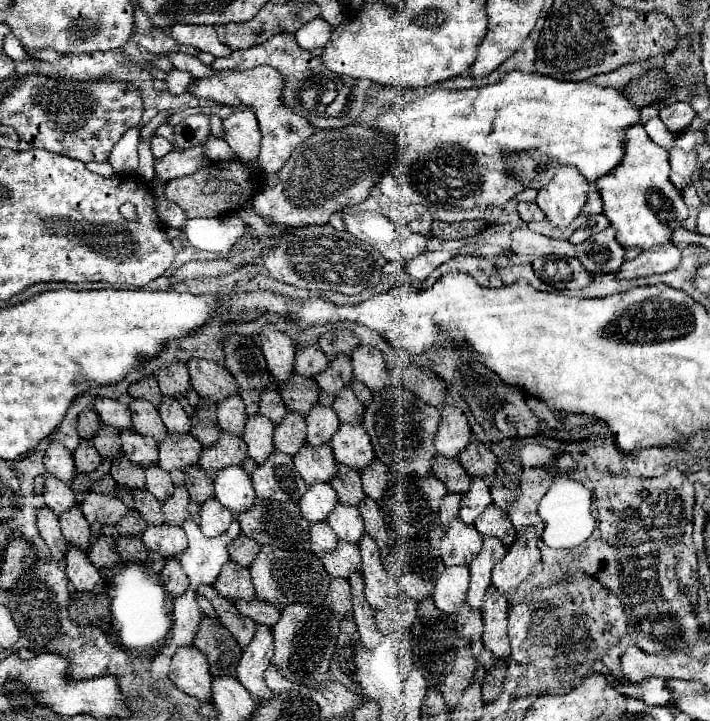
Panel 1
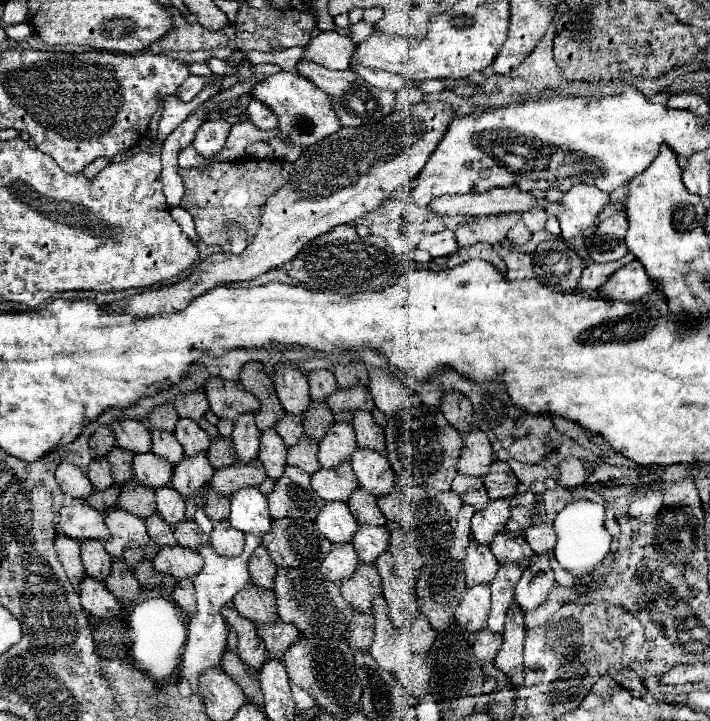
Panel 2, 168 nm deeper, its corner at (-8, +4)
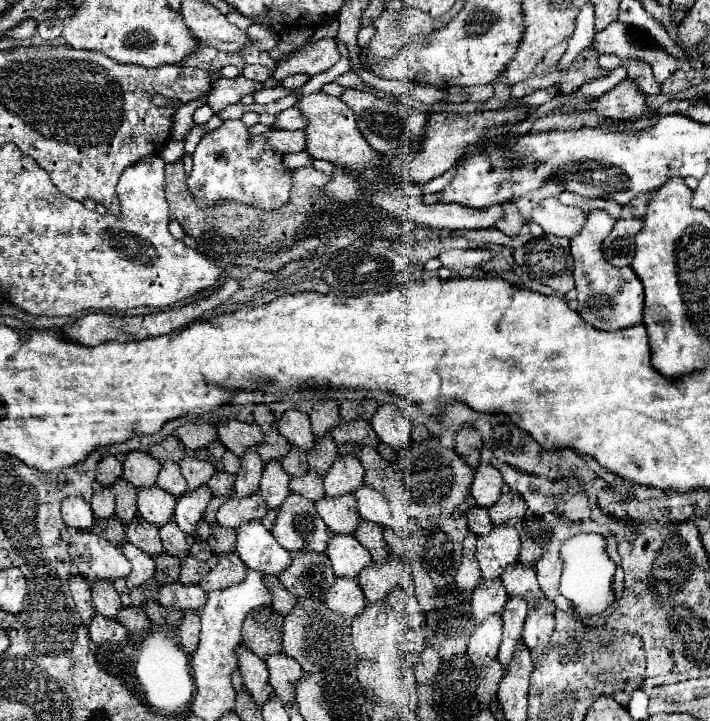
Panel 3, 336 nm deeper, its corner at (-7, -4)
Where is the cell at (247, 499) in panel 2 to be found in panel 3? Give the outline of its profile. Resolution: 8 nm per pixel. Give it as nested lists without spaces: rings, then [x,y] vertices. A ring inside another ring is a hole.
[[[260,522],[238,528],[236,552],[246,568],[272,576],[282,574],[292,560],[290,552],[286,552]]]

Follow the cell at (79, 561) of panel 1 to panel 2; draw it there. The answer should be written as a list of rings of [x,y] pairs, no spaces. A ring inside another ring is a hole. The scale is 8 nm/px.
[[[85,576],[81,580],[81,604],[87,612],[99,618],[113,618],[121,612],[121,604],[111,596],[105,584],[99,584],[99,580],[89,580],[91,576]]]

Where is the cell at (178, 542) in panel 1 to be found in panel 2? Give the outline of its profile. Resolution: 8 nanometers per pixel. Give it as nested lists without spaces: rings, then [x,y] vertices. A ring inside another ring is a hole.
[[[175,544],[175,546],[161,548],[157,552],[157,556],[153,558],[153,566],[155,566],[155,570],[169,572],[177,580],[181,580],[181,578],[195,576],[203,568],[203,558],[197,550]]]

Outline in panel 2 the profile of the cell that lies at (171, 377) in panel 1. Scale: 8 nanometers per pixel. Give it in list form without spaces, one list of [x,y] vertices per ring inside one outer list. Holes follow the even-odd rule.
[[[193,390],[189,394],[179,394],[175,398],[175,410],[179,416],[187,416],[191,420],[199,420],[209,406],[205,406],[203,390]]]

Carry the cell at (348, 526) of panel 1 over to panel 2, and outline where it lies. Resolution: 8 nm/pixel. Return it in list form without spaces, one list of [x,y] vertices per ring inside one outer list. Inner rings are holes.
[[[359,524],[359,532],[353,536],[355,552],[359,554],[361,562],[375,562],[377,556],[387,550],[387,538],[389,532],[385,526],[371,526],[371,524]]]

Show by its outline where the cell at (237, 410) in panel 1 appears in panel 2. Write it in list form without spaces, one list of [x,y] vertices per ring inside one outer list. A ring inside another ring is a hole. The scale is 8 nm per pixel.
[[[245,412],[243,416],[239,416],[233,424],[233,444],[237,450],[237,456],[241,462],[249,462],[257,456],[259,452],[259,428],[255,426],[255,418],[251,412]]]

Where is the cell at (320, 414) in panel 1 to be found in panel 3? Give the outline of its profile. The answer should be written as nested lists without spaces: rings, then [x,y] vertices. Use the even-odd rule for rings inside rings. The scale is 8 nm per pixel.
[[[340,456],[330,472],[324,478],[326,496],[338,498],[344,494],[352,494],[364,482],[364,468],[356,456]]]

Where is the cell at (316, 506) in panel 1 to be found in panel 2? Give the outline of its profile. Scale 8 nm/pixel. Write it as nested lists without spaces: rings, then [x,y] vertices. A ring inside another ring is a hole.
[[[335,500],[335,504],[325,504],[315,518],[315,526],[323,536],[327,536],[333,544],[349,542],[357,532],[357,520],[351,516],[349,506]]]

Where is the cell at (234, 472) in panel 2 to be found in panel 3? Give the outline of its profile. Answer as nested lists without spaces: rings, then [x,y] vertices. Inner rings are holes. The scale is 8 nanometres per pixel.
[[[256,492],[246,498],[228,498],[220,506],[216,520],[220,526],[236,530],[242,524],[248,524],[252,520],[262,520],[266,516],[266,512],[268,512],[266,504],[264,504],[262,496]]]

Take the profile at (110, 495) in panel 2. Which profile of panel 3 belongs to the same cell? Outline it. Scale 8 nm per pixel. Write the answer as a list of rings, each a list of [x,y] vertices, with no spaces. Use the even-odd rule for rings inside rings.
[[[110,518],[110,520],[96,520],[94,522],[94,528],[92,528],[94,534],[102,536],[104,540],[112,542],[114,546],[122,546],[126,542],[126,534],[124,534],[124,524],[118,520],[118,518]]]

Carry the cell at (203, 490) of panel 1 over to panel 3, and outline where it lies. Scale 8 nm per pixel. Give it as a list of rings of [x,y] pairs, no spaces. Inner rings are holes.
[[[218,524],[212,528],[212,536],[208,538],[208,546],[212,554],[224,556],[234,552],[234,540],[236,540],[236,530],[230,528],[220,528]]]

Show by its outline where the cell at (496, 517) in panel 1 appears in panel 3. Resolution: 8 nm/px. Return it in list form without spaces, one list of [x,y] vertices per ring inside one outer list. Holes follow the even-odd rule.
[[[522,564],[510,566],[510,568],[506,568],[506,572],[502,574],[500,580],[502,580],[508,596],[522,596],[528,602],[528,606],[538,606],[544,600],[544,594],[538,586],[534,568],[524,568]]]

